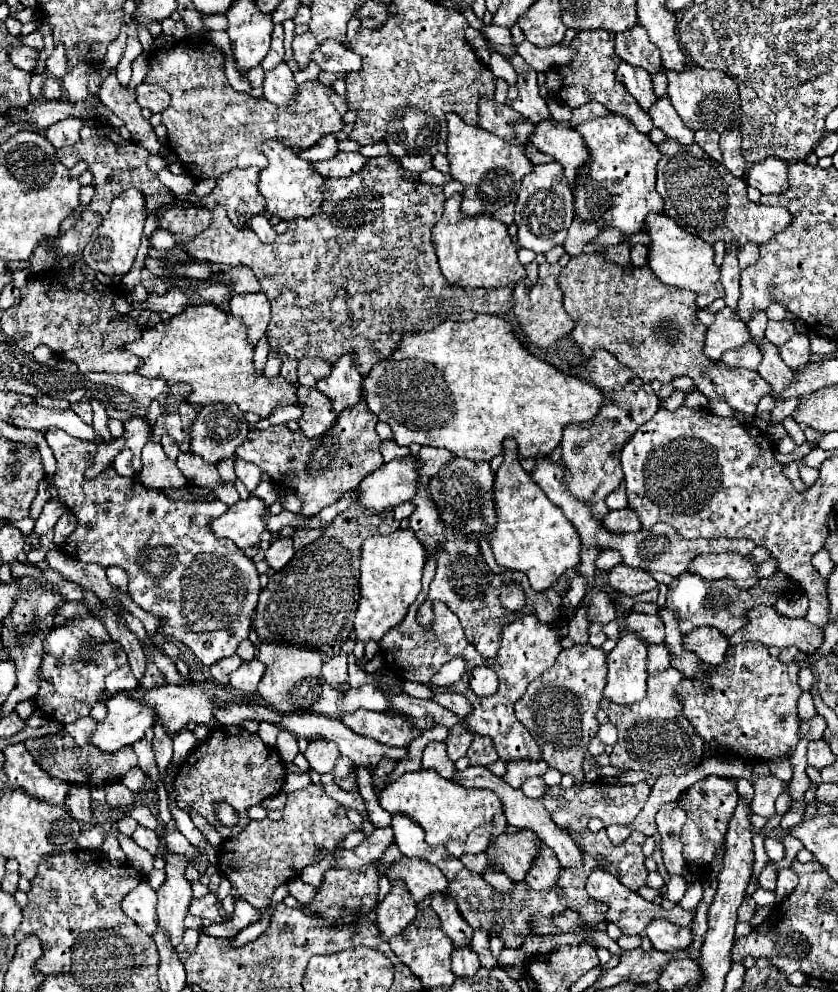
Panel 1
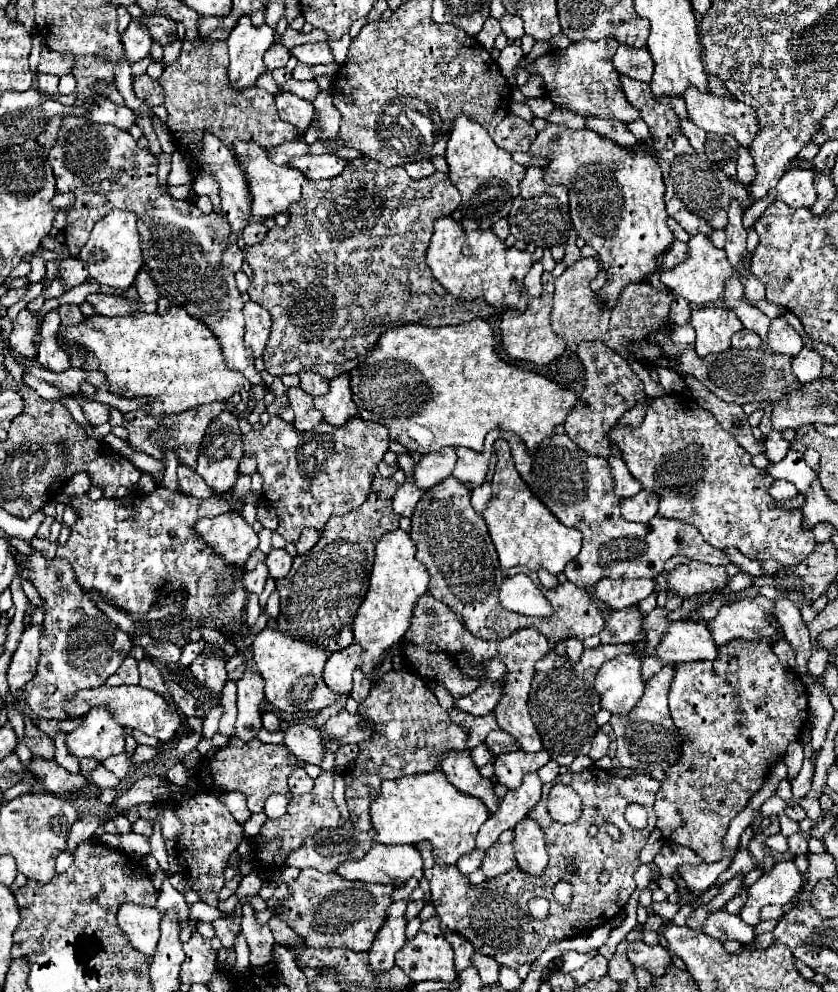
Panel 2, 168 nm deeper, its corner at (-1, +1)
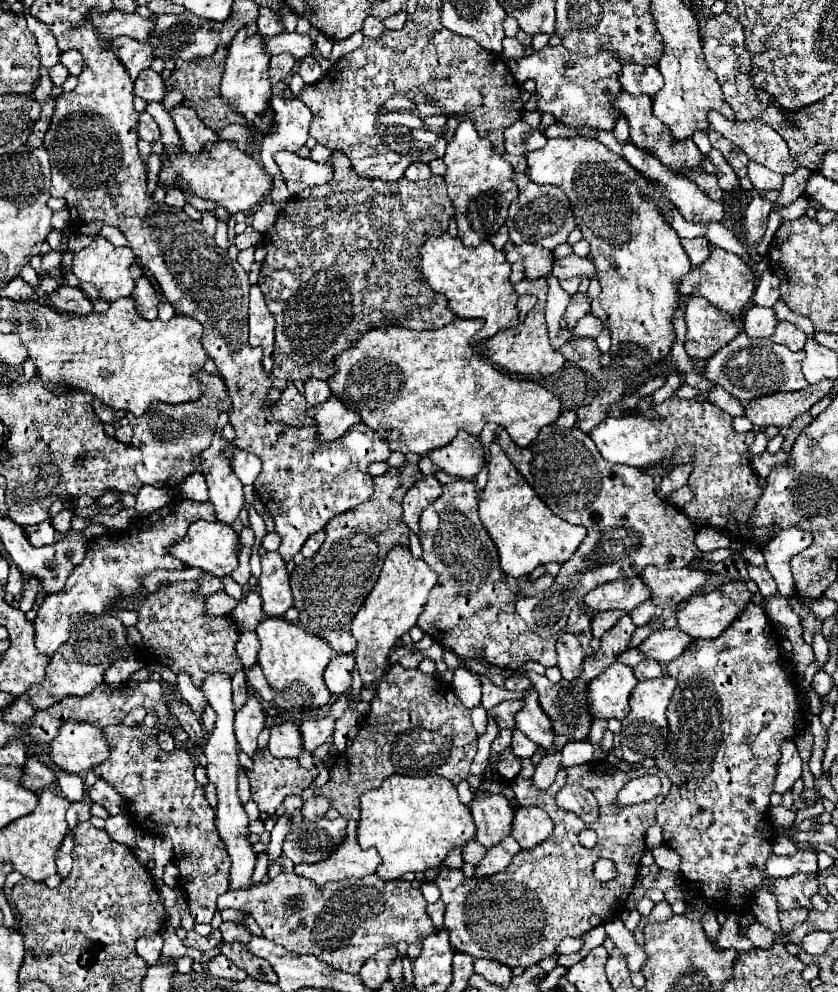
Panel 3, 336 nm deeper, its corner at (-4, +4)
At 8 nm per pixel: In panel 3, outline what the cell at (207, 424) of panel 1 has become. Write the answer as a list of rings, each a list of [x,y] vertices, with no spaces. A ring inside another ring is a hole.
[[[215,430],[213,442],[201,452],[201,468],[209,486],[209,500],[213,502],[217,520],[231,524],[243,506],[243,484],[231,468],[235,448]]]

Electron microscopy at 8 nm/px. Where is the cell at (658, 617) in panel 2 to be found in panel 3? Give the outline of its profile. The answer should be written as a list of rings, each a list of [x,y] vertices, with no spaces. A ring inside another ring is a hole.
[[[635,646],[635,648],[627,648],[627,650],[623,652],[623,656],[619,656],[619,662],[629,664],[629,666],[637,666],[637,664],[639,664],[643,658],[645,658],[643,650]]]

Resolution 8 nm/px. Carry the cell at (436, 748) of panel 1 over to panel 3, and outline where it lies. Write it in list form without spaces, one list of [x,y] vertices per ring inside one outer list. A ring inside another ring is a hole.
[[[475,790],[469,808],[475,818],[477,840],[485,848],[495,846],[499,840],[509,836],[513,814],[511,814],[511,806],[507,806],[507,798],[503,794]]]

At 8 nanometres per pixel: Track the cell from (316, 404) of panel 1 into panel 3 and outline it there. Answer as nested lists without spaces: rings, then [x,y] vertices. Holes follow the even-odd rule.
[[[289,384],[281,392],[281,400],[277,402],[277,408],[273,410],[275,418],[279,418],[281,422],[291,424],[291,426],[311,426],[311,424],[315,424],[315,420],[309,418],[305,412],[307,412],[305,396],[299,394],[299,390],[293,384]]]

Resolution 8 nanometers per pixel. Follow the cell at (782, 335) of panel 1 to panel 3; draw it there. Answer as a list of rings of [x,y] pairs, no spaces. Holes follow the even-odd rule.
[[[779,322],[779,324],[775,326],[775,332],[773,332],[771,340],[773,340],[775,344],[785,344],[785,346],[791,348],[793,352],[799,352],[799,350],[803,350],[803,346],[805,346],[805,342],[807,342],[807,334],[801,332],[801,330],[799,330],[795,324],[791,324],[791,322]]]

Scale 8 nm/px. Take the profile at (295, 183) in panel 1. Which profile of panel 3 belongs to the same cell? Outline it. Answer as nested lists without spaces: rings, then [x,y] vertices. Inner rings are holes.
[[[219,140],[207,144],[207,150],[199,156],[191,156],[187,152],[179,156],[163,154],[163,160],[165,166],[159,172],[159,180],[167,188],[171,184],[177,184],[175,178],[181,176],[181,180],[191,188],[193,194],[223,204],[231,214],[255,210],[255,206],[259,206],[265,198],[269,198],[273,190],[273,176],[253,156],[243,154],[233,140]]]

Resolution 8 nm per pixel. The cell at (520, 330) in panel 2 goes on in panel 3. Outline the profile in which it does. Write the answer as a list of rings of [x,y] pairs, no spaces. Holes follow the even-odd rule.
[[[537,278],[537,280],[521,280],[519,282],[519,292],[521,294],[535,294],[539,300],[535,304],[535,308],[527,314],[527,318],[515,326],[515,328],[507,328],[497,332],[495,336],[491,336],[485,342],[485,354],[489,354],[489,360],[503,366],[509,372],[517,372],[517,374],[553,374],[557,372],[563,364],[565,358],[563,354],[559,354],[557,350],[551,348],[549,338],[547,338],[547,324],[545,324],[545,298],[547,298],[547,282],[545,278]]]

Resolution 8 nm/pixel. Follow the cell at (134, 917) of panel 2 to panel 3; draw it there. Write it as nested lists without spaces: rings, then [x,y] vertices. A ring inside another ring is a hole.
[[[147,934],[147,936],[141,936],[137,940],[137,954],[147,962],[147,964],[155,964],[159,954],[161,954],[161,948],[163,948],[163,938],[161,934]]]

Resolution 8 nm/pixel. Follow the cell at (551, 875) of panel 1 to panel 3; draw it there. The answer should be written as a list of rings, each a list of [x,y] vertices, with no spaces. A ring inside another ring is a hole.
[[[519,808],[511,824],[511,836],[521,848],[529,850],[543,844],[553,832],[551,818],[539,808]]]

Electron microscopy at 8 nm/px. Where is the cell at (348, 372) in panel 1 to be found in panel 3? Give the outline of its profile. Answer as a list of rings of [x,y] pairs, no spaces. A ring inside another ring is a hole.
[[[331,394],[331,398],[327,402],[309,408],[307,414],[311,414],[315,418],[317,428],[319,428],[319,436],[323,438],[323,442],[337,440],[353,424],[361,422],[359,414],[351,412],[343,402],[339,402],[339,398],[335,394]]]

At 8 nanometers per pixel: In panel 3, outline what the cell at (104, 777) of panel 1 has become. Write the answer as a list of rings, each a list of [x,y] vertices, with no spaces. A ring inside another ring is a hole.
[[[15,700],[5,712],[3,712],[3,720],[5,722],[13,722],[13,724],[25,724],[31,716],[35,714],[35,708],[23,700]]]

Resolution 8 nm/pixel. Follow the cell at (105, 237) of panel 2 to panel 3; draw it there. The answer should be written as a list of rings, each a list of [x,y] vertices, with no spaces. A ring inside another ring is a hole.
[[[97,236],[87,248],[75,252],[73,256],[73,266],[71,272],[81,280],[81,282],[93,282],[101,290],[101,298],[107,302],[113,302],[123,296],[131,296],[133,292],[133,280],[129,276],[131,264],[137,260],[133,250],[129,246],[113,246],[107,238]]]

